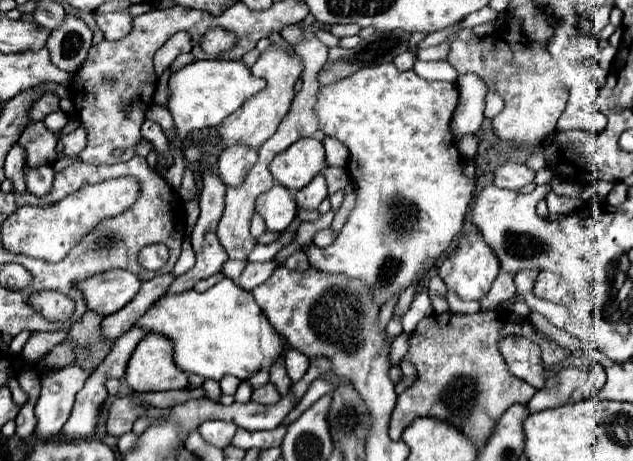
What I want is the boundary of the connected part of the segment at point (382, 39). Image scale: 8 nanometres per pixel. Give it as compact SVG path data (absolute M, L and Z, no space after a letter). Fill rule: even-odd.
M395 30L389 34L375 32L371 38L361 40L361 46L353 50L329 48L327 62L317 74L319 88L339 82L365 66L393 62L393 58L405 50L409 50L409 34L405 34L403 30Z

